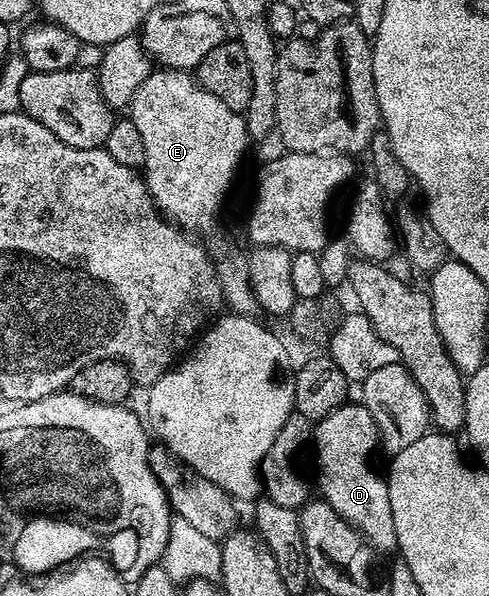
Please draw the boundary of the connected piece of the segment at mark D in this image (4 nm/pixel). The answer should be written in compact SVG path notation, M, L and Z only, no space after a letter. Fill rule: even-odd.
M352 400L343 406L334 408L330 411L325 418L321 418L319 422L315 423L314 426L314 447L316 446L316 458L320 461L320 486L324 489L324 494L322 494L323 501L330 504L330 508L334 508L334 512L338 512L338 516L342 516L351 524L355 526L356 531L359 532L361 536L364 537L365 543L368 546L372 545L374 549L381 550L382 553L388 554L393 553L396 550L396 545L398 544L398 532L394 532L394 512L390 512L390 492L388 491L388 483L386 481L385 475L380 474L376 471L376 466L372 463L372 457L375 456L376 450L378 454L378 431L376 425L374 424L374 416L370 416L368 409L363 406L359 401Z

